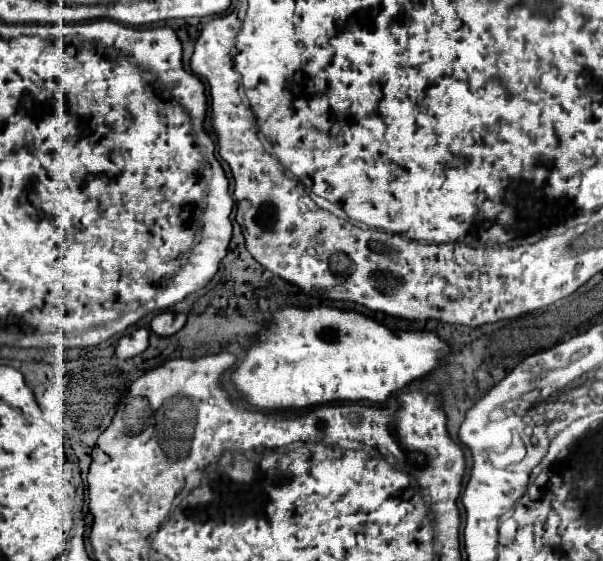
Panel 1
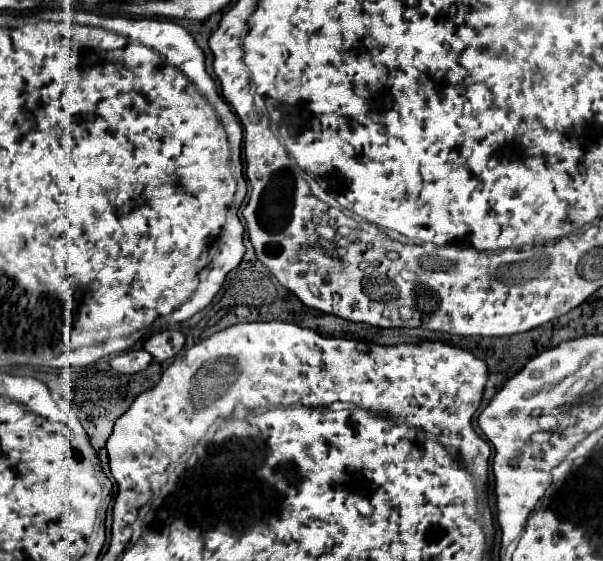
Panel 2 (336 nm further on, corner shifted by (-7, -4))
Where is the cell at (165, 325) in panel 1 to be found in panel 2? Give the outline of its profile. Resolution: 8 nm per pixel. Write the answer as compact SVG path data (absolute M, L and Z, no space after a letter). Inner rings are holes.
M157 331L153 333L145 343L143 349L147 353L151 353L153 361L163 363L171 357L175 357L185 345L185 337L179 331Z

